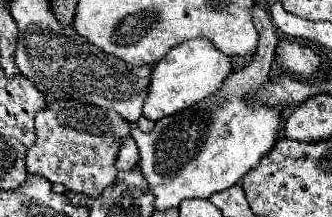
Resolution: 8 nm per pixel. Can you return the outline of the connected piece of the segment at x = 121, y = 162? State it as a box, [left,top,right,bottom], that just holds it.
[115,136,139,170]

